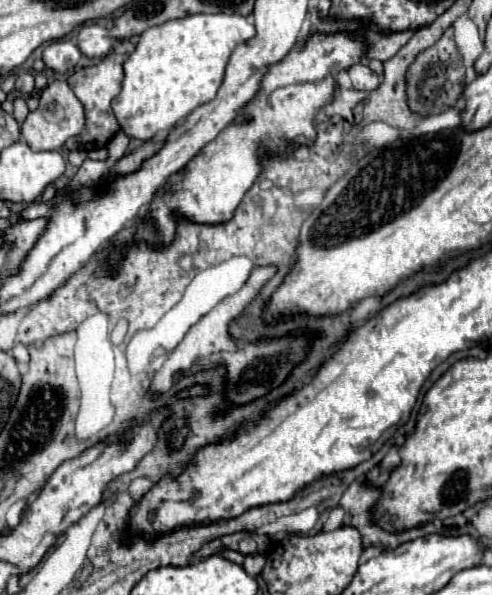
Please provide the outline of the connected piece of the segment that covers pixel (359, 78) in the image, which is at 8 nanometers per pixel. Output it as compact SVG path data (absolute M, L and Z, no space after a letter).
M358 63L352 65L348 69L348 75L352 79L352 85L356 91L374 91L380 85L380 79L374 71L370 71L370 67L366 63Z

